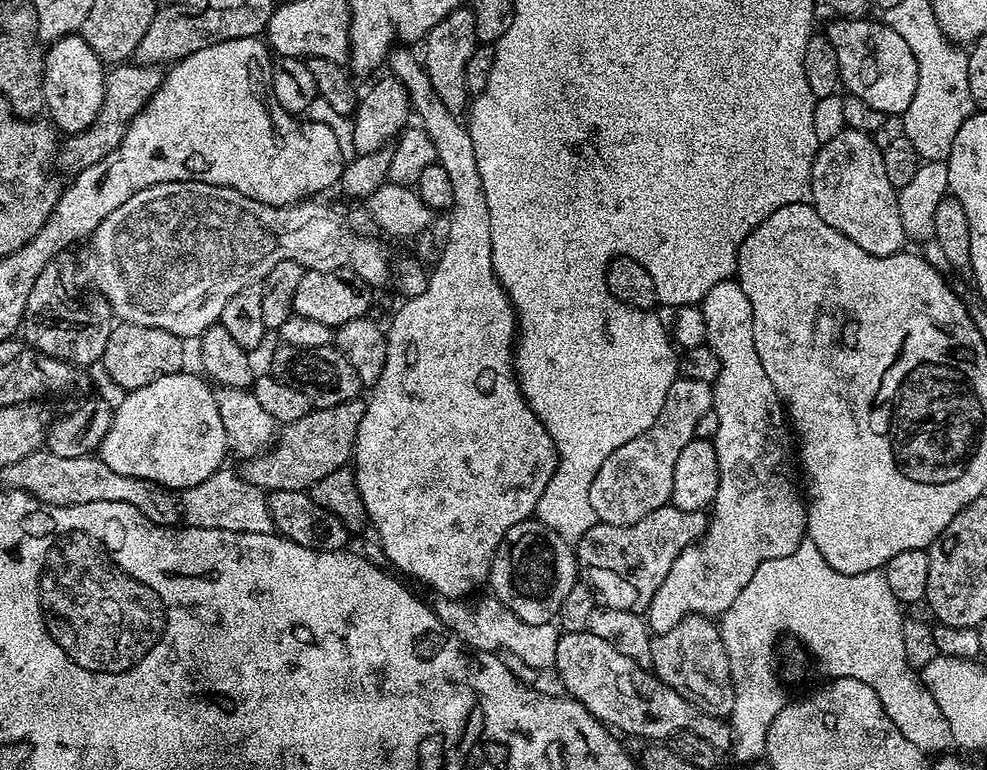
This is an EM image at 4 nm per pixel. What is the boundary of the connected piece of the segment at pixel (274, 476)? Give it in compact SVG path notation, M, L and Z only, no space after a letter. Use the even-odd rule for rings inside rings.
M357 398L338 406L313 407L306 418L283 425L274 446L258 456L243 461L242 475L246 482L264 489L265 492L298 490L307 492L314 482L334 474L353 459L358 438L358 426L362 426L365 401Z

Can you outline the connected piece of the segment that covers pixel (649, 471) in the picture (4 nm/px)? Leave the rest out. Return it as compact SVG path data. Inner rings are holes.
M677 378L670 386L670 394L666 394L662 414L658 414L654 426L633 434L630 442L615 445L598 474L594 474L594 482L590 482L590 506L594 506L597 521L610 526L626 526L669 503L678 454L682 454L686 442L696 439L694 426L698 418L710 410L712 384L694 378Z

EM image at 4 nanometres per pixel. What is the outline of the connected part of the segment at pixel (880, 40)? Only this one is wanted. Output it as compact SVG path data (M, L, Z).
M879 19L833 20L826 35L834 54L838 54L838 70L843 87L862 102L874 106L885 117L899 117L910 106L918 85L918 62L899 34Z

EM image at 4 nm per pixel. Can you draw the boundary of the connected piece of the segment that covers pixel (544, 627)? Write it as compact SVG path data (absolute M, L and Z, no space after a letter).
M485 594L481 600L476 600L473 604L470 601L471 599L468 598L440 598L435 601L437 604L434 604L436 616L452 631L453 636L459 638L461 644L478 652L504 653L513 656L520 660L525 669L527 667L551 669L555 665L558 638L561 633L561 629L555 623L531 624L530 622L522 622L522 618L518 618L518 614L514 614L501 600L497 600L491 594Z

